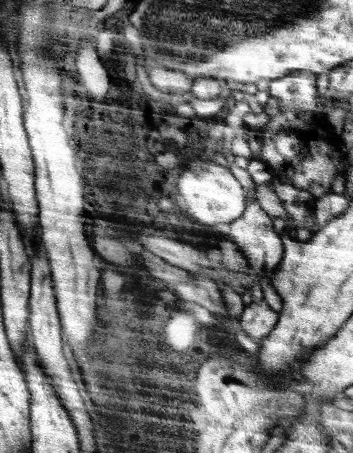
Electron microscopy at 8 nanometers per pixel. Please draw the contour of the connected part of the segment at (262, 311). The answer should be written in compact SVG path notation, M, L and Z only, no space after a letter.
M264 299L246 304L239 318L244 332L254 341L266 337L279 320L278 313Z

